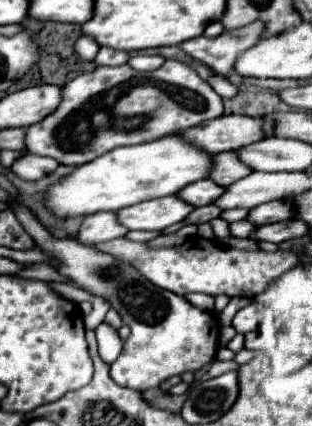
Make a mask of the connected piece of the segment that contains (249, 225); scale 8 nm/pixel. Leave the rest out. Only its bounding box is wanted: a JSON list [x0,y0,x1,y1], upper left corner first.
[230,220,258,238]

